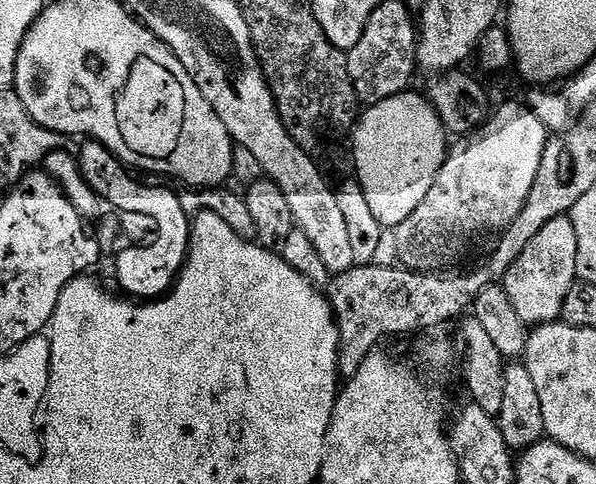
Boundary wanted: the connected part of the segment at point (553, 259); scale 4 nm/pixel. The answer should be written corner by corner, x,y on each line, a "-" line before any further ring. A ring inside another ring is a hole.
569,216
554,218
540,229
528,243
528,248
516,259
505,275
502,286
521,320
535,327
557,322
562,317
567,297
574,290
577,277
577,241
575,225

